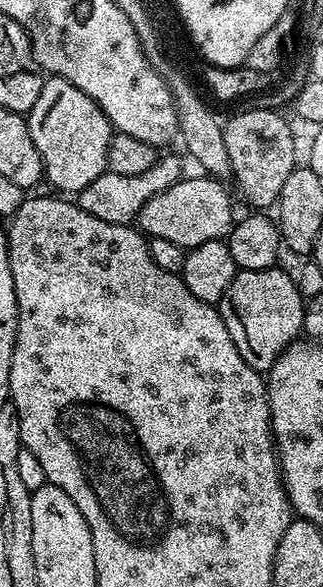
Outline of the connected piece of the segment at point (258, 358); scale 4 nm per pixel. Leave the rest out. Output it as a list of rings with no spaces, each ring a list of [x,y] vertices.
[[[280,267],[242,269],[234,275],[230,287],[226,287],[224,298],[220,301],[218,308],[221,319],[226,323],[226,331],[230,331],[230,339],[234,339],[234,347],[238,355],[242,355],[242,359],[251,369],[267,371],[282,356],[284,350],[301,336],[306,297],[300,294],[295,279],[290,274],[283,273]]]

